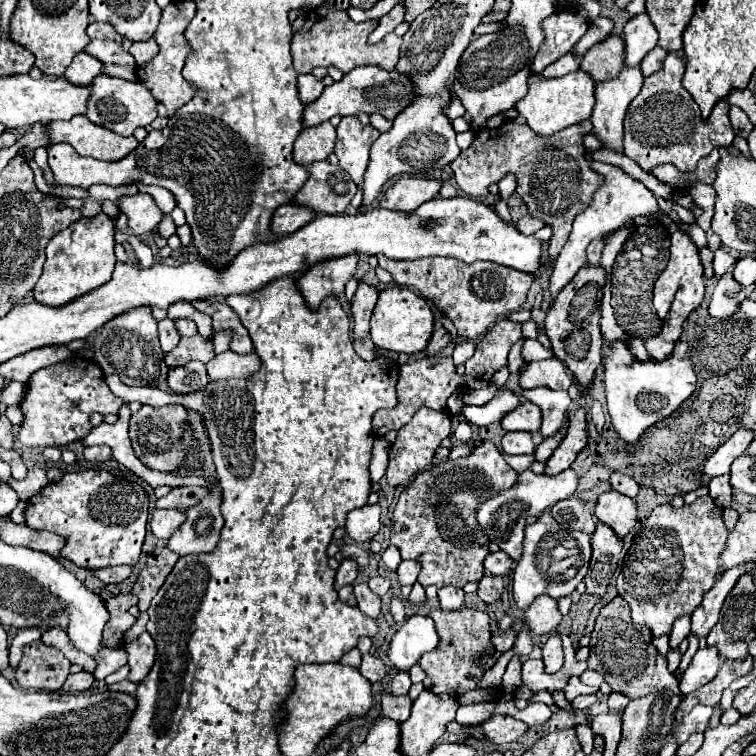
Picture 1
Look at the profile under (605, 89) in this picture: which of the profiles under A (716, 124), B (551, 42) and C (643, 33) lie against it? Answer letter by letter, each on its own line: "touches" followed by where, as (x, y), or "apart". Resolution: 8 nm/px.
A: touches (626, 112)
B: apart
C: touches (631, 65)

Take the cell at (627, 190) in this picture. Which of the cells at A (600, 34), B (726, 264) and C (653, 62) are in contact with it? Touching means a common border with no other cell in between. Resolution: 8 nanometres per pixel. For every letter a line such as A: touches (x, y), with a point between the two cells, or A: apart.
A: apart
B: apart
C: apart

